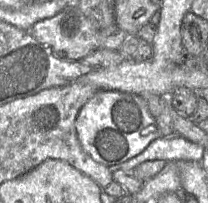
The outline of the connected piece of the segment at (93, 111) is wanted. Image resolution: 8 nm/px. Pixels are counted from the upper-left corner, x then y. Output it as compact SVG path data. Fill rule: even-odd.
M119 91L96 92L80 109L75 128L83 150L107 167L128 161L143 152L153 140L162 137L146 101L140 95Z

